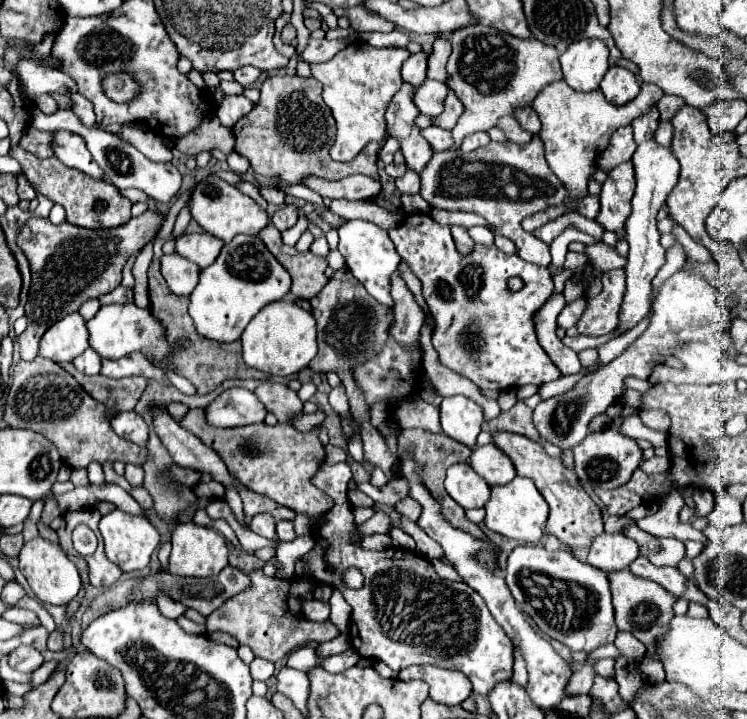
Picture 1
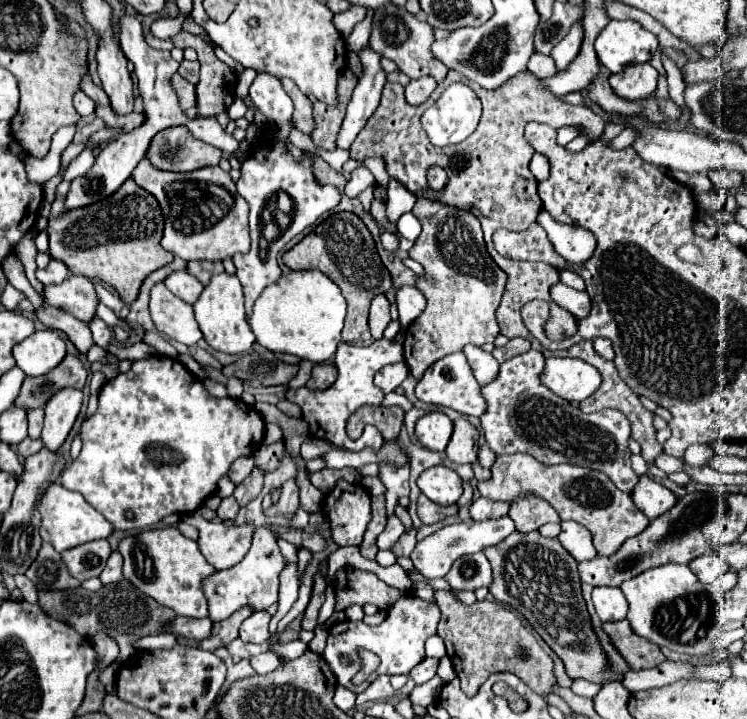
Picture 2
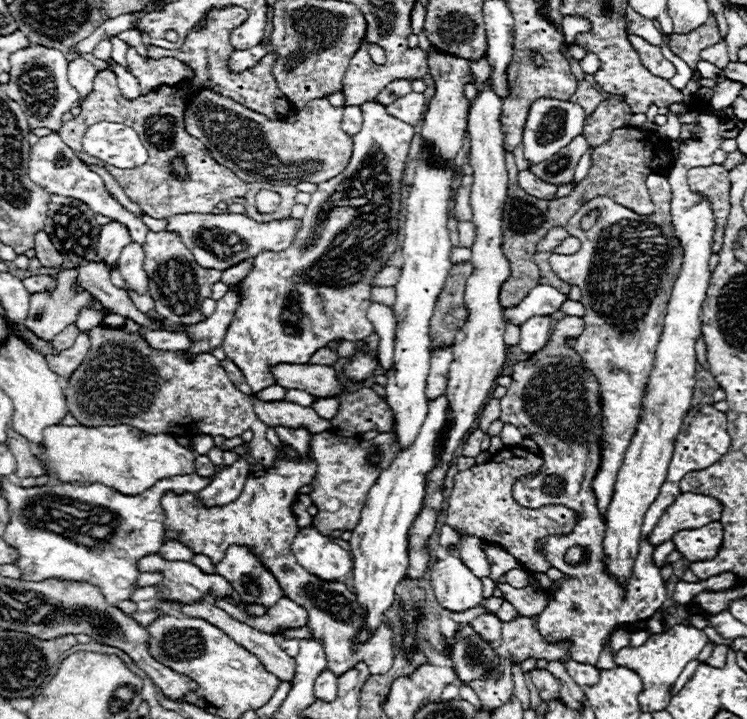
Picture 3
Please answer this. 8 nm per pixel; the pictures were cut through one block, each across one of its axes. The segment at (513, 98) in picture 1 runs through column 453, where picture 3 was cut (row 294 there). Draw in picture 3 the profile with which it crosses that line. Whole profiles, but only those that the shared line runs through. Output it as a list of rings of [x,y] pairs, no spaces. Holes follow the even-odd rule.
[[[64,270],[56,276],[58,280],[58,288],[52,292],[52,294],[42,294],[42,292],[36,292],[32,294],[30,298],[30,314],[28,318],[24,320],[24,326],[34,332],[36,338],[42,338],[46,342],[50,342],[58,332],[62,332],[66,326],[74,324],[76,318],[78,318],[78,310],[82,310],[86,304],[92,304],[96,308],[100,308],[102,304],[90,296],[86,290],[82,288],[76,288],[74,286],[74,278],[76,278],[76,270]],[[128,290],[128,294],[130,294],[130,298],[132,298],[132,302],[136,304],[136,308],[140,308],[142,312],[148,312],[148,310],[154,310],[156,306],[154,306],[154,300],[146,294],[146,296],[138,296],[138,294],[134,294],[132,290]]]

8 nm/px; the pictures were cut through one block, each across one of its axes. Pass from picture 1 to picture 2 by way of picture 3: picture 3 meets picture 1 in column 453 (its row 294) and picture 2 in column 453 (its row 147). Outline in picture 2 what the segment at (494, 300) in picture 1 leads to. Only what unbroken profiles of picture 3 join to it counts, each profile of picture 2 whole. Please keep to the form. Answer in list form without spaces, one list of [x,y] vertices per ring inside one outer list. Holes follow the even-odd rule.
[[[462,352],[444,356],[442,360],[434,362],[422,376],[422,380],[416,386],[416,398],[426,402],[426,404],[434,404],[434,406],[442,406],[442,408],[452,408],[464,416],[482,416],[482,412],[486,410],[486,402],[480,394],[480,384],[476,382],[476,378],[472,376],[472,370],[466,362],[466,356]]]

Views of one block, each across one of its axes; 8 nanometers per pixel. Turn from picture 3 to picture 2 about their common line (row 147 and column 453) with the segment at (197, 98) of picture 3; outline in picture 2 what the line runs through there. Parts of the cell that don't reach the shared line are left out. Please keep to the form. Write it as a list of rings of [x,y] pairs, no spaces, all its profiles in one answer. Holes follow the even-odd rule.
[[[416,198],[412,214],[422,222],[422,234],[408,254],[426,270],[426,276],[420,276],[416,286],[426,296],[428,306],[408,328],[404,360],[410,374],[420,380],[430,364],[452,352],[460,352],[464,344],[482,346],[494,342],[500,332],[494,312],[504,292],[506,274],[486,252],[480,220],[470,210],[430,198]]]

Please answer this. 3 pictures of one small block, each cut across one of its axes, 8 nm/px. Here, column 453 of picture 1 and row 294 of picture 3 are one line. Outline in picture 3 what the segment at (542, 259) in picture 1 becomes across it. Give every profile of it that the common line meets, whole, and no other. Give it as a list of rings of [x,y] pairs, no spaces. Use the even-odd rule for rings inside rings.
[[[148,232],[146,244],[144,244],[146,260],[144,260],[144,270],[150,278],[150,296],[156,302],[156,312],[166,318],[168,322],[200,322],[202,312],[200,304],[210,298],[210,290],[214,282],[220,282],[222,272],[220,270],[208,270],[196,264],[192,252],[182,246],[178,234],[172,232]]]

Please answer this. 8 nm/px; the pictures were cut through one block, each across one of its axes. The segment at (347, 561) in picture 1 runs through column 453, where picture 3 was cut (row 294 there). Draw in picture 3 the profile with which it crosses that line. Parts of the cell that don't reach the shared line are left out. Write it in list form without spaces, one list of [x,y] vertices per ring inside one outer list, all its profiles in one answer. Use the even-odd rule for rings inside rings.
[[[648,174],[646,186],[654,202],[652,214],[642,216],[616,202],[610,202],[610,198],[606,196],[596,196],[588,200],[568,220],[568,226],[564,226],[570,236],[576,236],[580,240],[580,250],[570,256],[550,256],[550,266],[556,276],[582,290],[580,302],[586,308],[586,314],[582,316],[584,332],[576,338],[568,338],[568,346],[580,354],[586,370],[590,370],[600,384],[602,462],[592,482],[592,488],[602,518],[606,518],[624,452],[638,424],[638,416],[642,410],[640,400],[644,396],[646,380],[652,372],[670,290],[680,272],[684,256],[684,250],[674,236],[674,226],[670,218],[672,188],[668,180],[658,174]],[[596,206],[602,208],[602,216],[592,230],[584,232],[580,228],[580,218]]]

